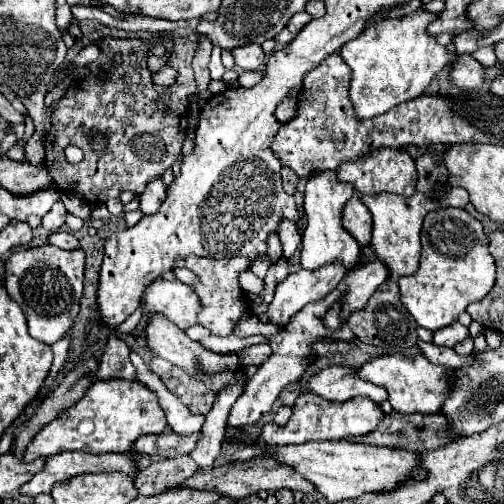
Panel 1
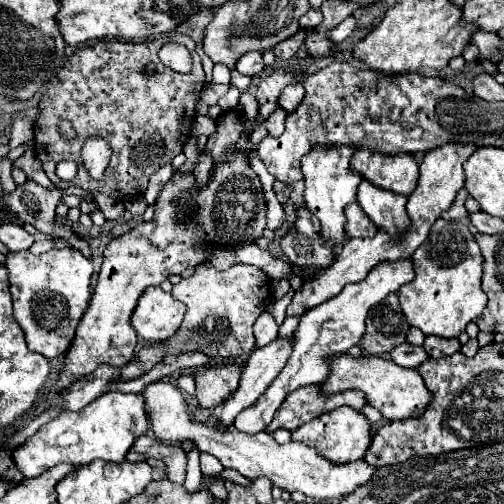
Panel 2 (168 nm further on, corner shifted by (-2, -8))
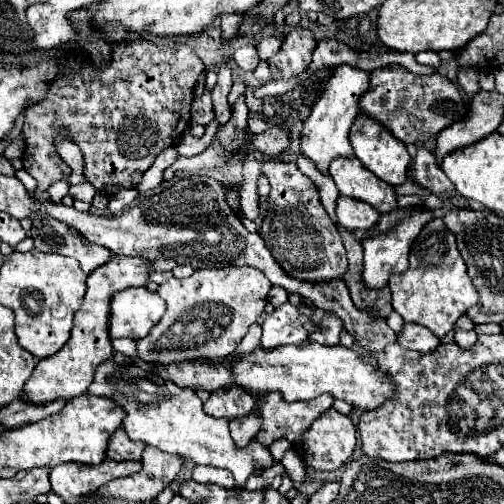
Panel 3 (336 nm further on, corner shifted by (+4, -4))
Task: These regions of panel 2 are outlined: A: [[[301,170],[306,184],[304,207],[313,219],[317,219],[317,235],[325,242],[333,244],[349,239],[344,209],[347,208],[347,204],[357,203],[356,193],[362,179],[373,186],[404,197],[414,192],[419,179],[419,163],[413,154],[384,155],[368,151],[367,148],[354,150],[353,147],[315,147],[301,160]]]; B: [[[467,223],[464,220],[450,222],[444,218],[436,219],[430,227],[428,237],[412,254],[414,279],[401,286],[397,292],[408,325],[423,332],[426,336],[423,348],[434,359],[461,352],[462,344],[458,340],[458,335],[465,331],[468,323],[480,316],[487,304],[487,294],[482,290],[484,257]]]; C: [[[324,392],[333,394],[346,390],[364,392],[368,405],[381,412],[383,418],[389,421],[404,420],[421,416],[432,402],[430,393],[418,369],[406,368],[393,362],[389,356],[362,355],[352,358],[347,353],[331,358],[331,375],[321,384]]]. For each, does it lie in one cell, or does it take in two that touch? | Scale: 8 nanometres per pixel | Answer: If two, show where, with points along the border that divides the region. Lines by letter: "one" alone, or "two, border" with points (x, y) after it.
A: two, border (354, 150), (349, 159), (348, 167), (352, 171), (357, 171), (363, 178)
B: two, border (426, 336), (432, 334), (441, 337), (457, 337)
C: one

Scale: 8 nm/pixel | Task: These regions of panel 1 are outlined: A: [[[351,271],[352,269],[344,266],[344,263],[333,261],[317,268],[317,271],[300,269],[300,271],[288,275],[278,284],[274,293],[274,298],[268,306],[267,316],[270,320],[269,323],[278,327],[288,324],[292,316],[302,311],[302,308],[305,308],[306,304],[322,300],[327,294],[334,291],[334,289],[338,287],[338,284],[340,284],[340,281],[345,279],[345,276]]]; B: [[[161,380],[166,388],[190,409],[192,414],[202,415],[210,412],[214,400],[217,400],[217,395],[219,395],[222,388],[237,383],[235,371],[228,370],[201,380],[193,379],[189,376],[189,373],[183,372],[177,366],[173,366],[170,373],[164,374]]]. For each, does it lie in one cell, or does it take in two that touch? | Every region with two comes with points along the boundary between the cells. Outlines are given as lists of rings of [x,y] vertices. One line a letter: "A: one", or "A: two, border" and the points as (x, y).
A: one
B: one

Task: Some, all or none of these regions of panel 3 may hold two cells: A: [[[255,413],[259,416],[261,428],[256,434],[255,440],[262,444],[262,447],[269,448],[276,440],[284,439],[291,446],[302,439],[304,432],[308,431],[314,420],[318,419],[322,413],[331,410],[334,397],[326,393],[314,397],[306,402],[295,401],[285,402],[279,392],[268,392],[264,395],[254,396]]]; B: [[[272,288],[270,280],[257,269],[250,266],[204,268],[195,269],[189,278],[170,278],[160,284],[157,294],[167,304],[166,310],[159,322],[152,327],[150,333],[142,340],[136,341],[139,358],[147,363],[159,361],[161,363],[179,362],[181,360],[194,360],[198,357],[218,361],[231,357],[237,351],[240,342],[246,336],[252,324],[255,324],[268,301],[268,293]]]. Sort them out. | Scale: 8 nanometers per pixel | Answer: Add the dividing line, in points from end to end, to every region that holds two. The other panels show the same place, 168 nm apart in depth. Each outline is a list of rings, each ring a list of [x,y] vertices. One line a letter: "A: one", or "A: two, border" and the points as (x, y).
A: one
B: one

